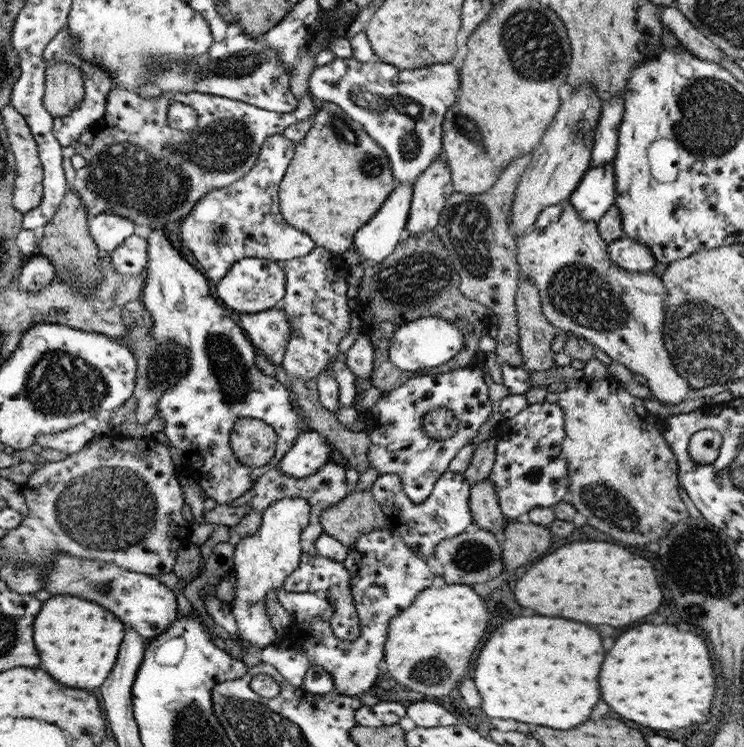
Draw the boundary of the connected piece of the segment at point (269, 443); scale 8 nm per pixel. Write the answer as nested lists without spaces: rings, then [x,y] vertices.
[[[239,418],[232,427],[230,444],[242,464],[259,467],[273,460],[278,441],[275,430],[263,420]]]

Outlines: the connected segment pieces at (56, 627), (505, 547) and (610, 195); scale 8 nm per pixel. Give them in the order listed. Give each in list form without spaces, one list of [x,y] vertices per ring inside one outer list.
[[[68,593],[54,594],[44,602],[38,614],[38,652],[42,652],[42,666],[50,668],[50,676],[62,680],[62,684],[70,684],[70,688],[86,688],[86,690],[98,688],[108,678],[116,662],[124,632],[125,624],[121,619],[114,616],[113,612],[102,608],[102,605]]]
[[[509,521],[501,543],[504,571],[512,572],[522,564],[542,556],[554,542],[549,526]]]
[[[613,162],[591,167],[568,200],[578,215],[589,222],[598,222],[615,204],[616,179]]]

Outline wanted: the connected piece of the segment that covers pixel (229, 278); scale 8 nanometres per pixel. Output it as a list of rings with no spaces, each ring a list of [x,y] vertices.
[[[245,258],[233,264],[225,278],[214,284],[215,293],[226,308],[236,312],[254,314],[281,305],[285,299],[287,280],[280,263],[263,258]]]

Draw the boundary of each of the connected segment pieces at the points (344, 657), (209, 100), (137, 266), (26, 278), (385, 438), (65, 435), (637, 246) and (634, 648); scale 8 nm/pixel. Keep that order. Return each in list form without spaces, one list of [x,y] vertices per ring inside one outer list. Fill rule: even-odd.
[[[391,527],[362,534],[348,547],[343,563],[350,571],[350,595],[354,597],[356,615],[360,619],[360,637],[354,642],[340,641],[332,632],[330,623],[322,618],[316,618],[310,624],[292,621],[284,641],[257,653],[263,664],[273,665],[290,685],[302,688],[309,667],[318,665],[332,675],[335,692],[354,697],[375,690],[374,678],[378,662],[383,659],[390,620],[406,610],[418,593],[433,582],[427,560],[412,552],[402,536]]]
[[[115,89],[108,98],[105,115],[94,122],[89,130],[81,134],[76,143],[64,148],[63,170],[68,189],[76,190],[89,216],[105,213],[118,213],[129,220],[154,228],[185,219],[194,206],[211,191],[217,191],[230,184],[237,183],[249,174],[260,159],[261,148],[274,135],[282,135],[288,127],[310,118],[316,110],[313,93],[309,90],[298,103],[294,112],[272,112],[270,109],[258,108],[246,101],[232,100],[213,93],[174,92],[170,96],[144,100],[132,91]],[[171,102],[180,102],[191,106],[198,114],[198,123],[194,129],[183,132],[168,125],[168,106]],[[74,155],[84,157],[86,166],[75,170],[71,164]]]
[[[136,234],[111,253],[112,266],[120,275],[140,274],[149,264],[149,242]]]
[[[33,250],[29,262],[22,267],[16,285],[21,289],[26,289],[27,292],[40,292],[44,287],[50,285],[55,277],[56,271],[50,259]]]
[[[479,363],[477,366],[410,378],[402,386],[384,394],[368,410],[365,423],[370,436],[367,452],[370,466],[376,468],[379,475],[396,474],[412,502],[420,504],[430,496],[436,480],[448,471],[456,453],[472,441],[495,409],[494,402],[488,396],[483,367],[483,363]],[[438,408],[450,410],[458,420],[455,435],[441,441],[430,440],[422,425],[424,416]]]
[[[84,423],[62,430],[58,434],[40,434],[36,444],[58,452],[74,454],[83,450],[94,438],[94,433]]]
[[[628,237],[612,242],[606,251],[610,259],[626,271],[646,272],[650,271],[655,264],[654,253],[650,251],[650,247]]]
[[[642,624],[624,632],[606,654],[600,672],[600,688],[602,700],[622,718],[652,730],[672,730],[686,728],[688,724],[702,724],[712,716],[712,702],[718,696],[718,674],[702,636],[682,632],[672,624]]]

